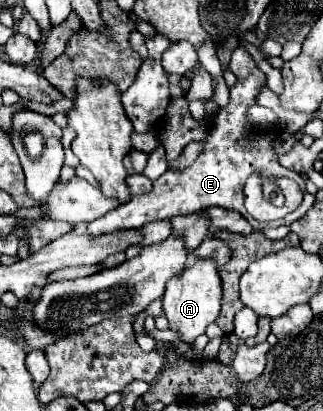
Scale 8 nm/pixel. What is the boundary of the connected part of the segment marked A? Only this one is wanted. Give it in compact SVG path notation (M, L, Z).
M211 259L195 261L191 269L185 269L177 279L171 279L167 283L163 295L163 313L169 321L169 329L177 331L183 343L193 345L193 341L205 333L205 327L217 319L219 309L221 309L221 279Z

